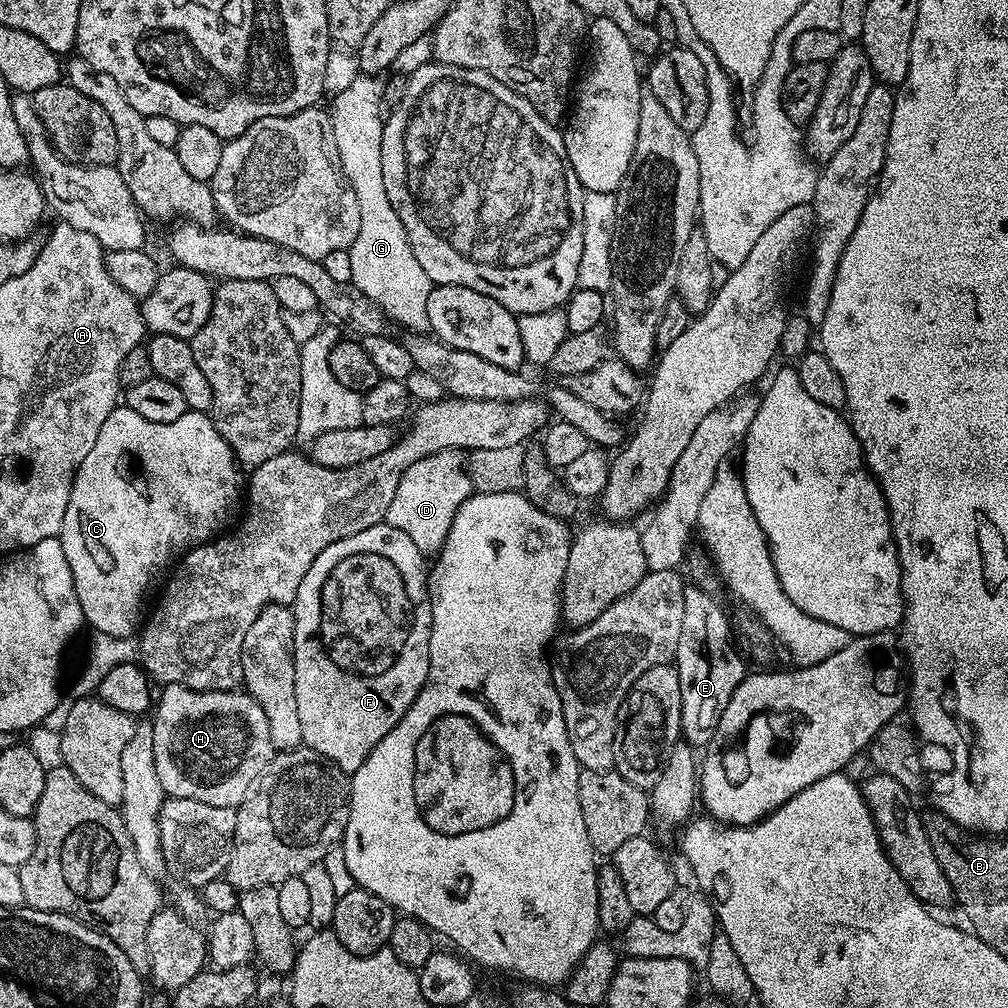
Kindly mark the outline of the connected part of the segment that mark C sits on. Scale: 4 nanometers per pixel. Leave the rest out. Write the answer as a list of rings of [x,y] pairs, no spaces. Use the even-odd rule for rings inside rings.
[[[117,406],[112,409],[106,422],[102,422],[102,430],[98,430],[98,438],[94,438],[94,446],[90,446],[90,454],[86,454],[86,458],[80,464],[80,469],[76,472],[76,477],[72,480],[70,502],[66,506],[66,514],[58,537],[66,556],[66,562],[70,566],[70,574],[74,578],[76,597],[87,627],[94,628],[93,630],[102,635],[127,638],[137,631],[138,625],[141,623],[140,607],[144,604],[144,591],[151,586],[152,579],[159,572],[167,573],[173,561],[183,556],[184,553],[192,548],[197,548],[200,544],[208,543],[209,540],[221,535],[229,527],[228,519],[231,518],[236,503],[239,500],[241,503],[242,500],[242,480],[240,484],[239,474],[241,475],[233,454],[228,448],[228,443],[222,438],[222,434],[218,434],[215,424],[205,413],[188,410],[185,411],[182,418],[178,418],[178,422],[154,424],[146,422],[144,418],[134,414],[134,410],[130,410],[126,406]]]

